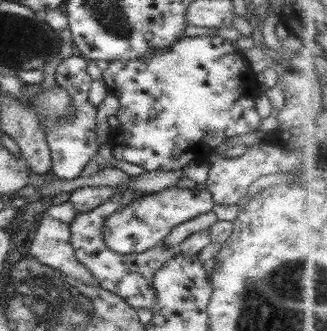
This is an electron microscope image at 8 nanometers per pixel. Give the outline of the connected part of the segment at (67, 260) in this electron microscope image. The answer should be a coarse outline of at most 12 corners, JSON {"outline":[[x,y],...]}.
{"outline":[[45,212],[26,254],[63,275],[98,285],[79,264],[69,225]]}

